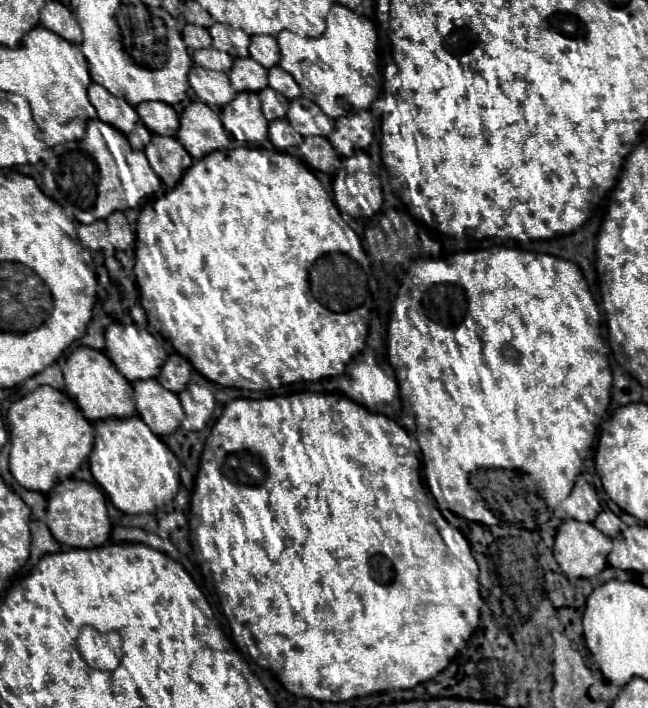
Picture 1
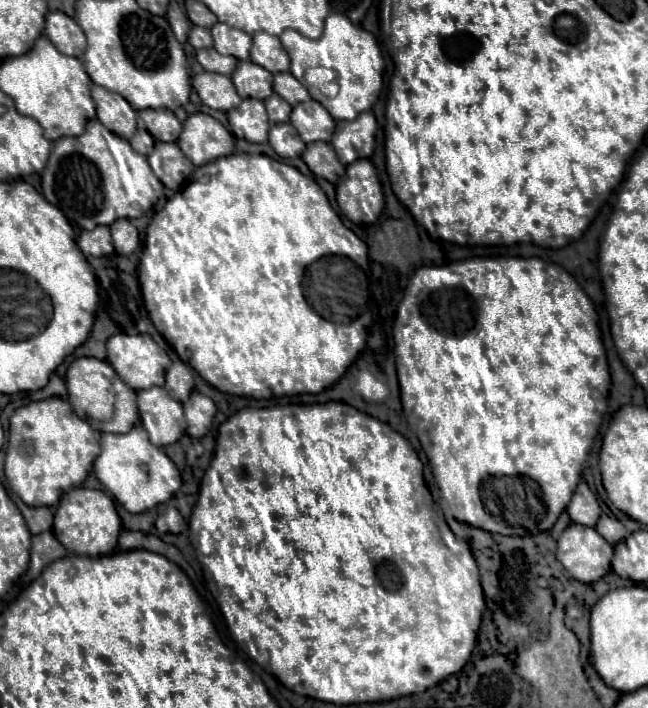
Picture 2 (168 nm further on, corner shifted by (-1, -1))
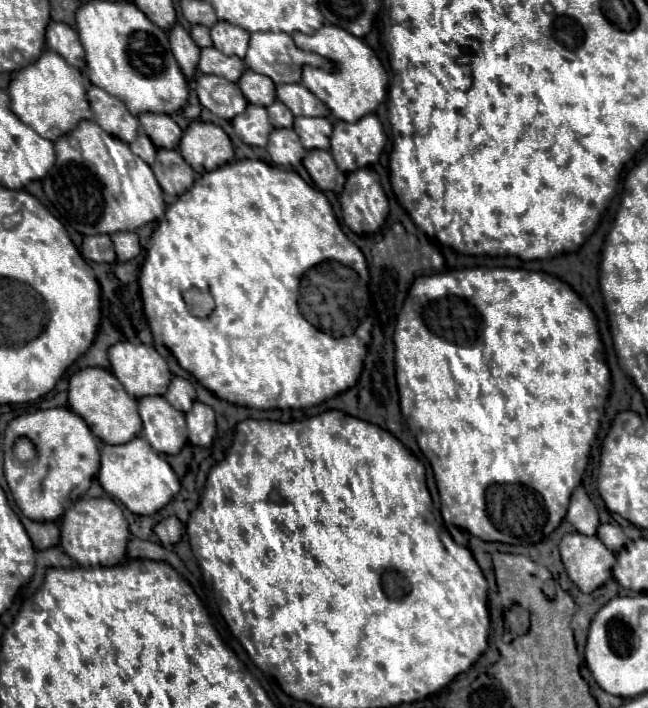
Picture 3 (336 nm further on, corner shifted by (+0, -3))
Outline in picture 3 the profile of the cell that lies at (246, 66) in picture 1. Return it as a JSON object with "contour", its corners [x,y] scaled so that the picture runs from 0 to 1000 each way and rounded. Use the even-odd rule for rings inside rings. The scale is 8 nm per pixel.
{"contour":[[[380,97],[373,103],[373,112],[367,114],[367,123],[377,131],[377,137],[392,148],[414,151],[417,145],[426,143],[426,120],[423,120],[423,114],[417,109],[410,109],[410,106],[395,103],[395,100]]]}

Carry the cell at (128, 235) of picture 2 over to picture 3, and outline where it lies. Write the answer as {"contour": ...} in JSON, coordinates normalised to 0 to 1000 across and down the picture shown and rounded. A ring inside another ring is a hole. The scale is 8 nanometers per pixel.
{"contour":[[[182,326],[170,335],[173,335],[176,352],[179,352],[182,371],[194,371],[216,357],[216,340],[213,340],[213,332],[207,326],[191,326],[191,329]]]}

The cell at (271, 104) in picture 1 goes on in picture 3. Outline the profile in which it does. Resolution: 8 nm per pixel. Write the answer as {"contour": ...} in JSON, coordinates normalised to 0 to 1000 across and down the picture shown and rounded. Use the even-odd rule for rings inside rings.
{"contour":[[[423,143],[414,154],[414,162],[417,162],[417,174],[432,182],[432,179],[451,179],[454,174],[454,162],[451,157],[435,145],[435,143]]]}

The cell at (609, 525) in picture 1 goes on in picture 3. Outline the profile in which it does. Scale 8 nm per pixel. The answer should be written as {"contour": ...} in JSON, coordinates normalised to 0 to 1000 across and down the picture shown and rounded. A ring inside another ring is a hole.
{"contour":[[[932,739],[932,742],[926,742],[920,758],[923,758],[948,784],[951,784],[951,781],[963,773],[963,767],[966,767],[966,756],[963,756],[960,744],[957,744],[957,742],[948,742],[948,739]]]}

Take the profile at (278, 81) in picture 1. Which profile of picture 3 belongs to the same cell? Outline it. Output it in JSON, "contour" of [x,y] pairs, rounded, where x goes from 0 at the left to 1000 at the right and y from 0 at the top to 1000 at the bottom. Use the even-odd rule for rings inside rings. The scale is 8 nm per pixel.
{"contour":[[[448,117],[448,120],[429,120],[426,123],[429,143],[435,143],[454,162],[469,162],[469,165],[509,165],[506,151],[469,120],[463,117]]]}

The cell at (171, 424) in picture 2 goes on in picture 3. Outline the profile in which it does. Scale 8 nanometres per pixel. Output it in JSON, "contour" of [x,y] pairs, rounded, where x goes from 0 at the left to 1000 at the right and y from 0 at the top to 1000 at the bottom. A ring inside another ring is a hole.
{"contour":[[[238,558],[213,566],[222,597],[219,617],[250,643],[272,643],[290,623],[284,583],[272,581],[253,561]]]}

